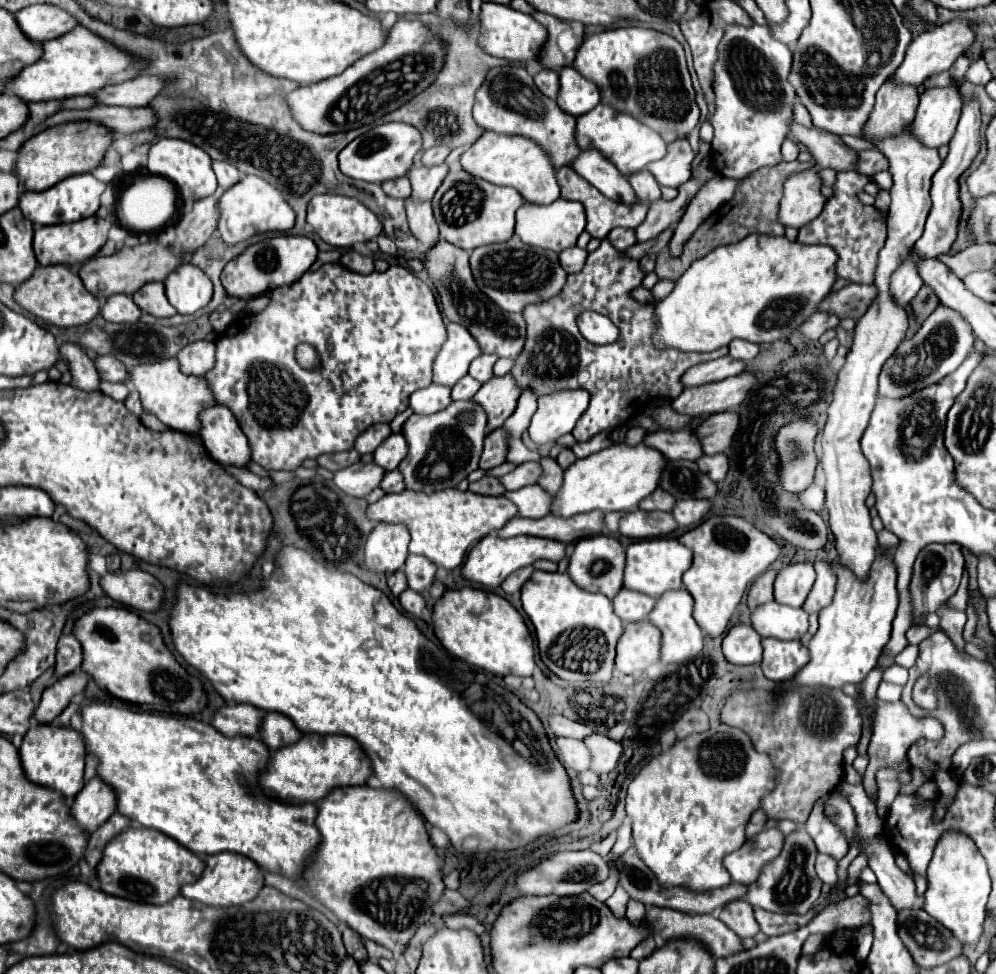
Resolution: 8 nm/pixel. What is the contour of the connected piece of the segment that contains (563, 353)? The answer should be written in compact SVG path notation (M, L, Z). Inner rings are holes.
M603 240L601 246L587 256L583 270L567 276L557 296L539 304L529 304L523 310L527 340L521 354L515 358L511 376L521 390L531 390L537 396L577 388L587 390L591 402L573 432L577 442L587 442L601 432L621 426L633 416L633 404L641 400L647 404L661 396L677 398L683 392L681 376L687 368L727 354L727 348L709 354L693 352L689 356L681 356L681 352L653 352L653 344L649 344L649 332L653 332L653 304L639 304L631 298L631 290L641 286L643 278L639 262L625 260L621 252ZM585 310L615 314L615 320L621 320L619 340L605 346L583 342L577 318Z

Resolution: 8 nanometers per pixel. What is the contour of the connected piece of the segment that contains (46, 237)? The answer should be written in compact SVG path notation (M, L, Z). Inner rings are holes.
M97 216L83 218L79 222L69 222L69 224L39 226L35 230L35 238L33 238L33 250L35 250L37 262L41 266L49 266L49 264L75 266L75 264L81 264L83 260L93 258L103 248L103 244L107 242L109 228L111 228L111 224L103 218L97 218Z

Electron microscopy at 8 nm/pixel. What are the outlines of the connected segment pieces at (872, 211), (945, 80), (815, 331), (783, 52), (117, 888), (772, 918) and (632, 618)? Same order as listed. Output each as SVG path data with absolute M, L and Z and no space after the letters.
M837 172L837 180L833 184L833 196L825 202L823 212L809 224L799 230L801 244L823 244L831 246L839 260L837 260L837 276L845 278L855 284L873 284L875 266L877 266L877 252L883 248L887 238L887 224L881 210L875 206L865 206L857 198L863 186L869 182L869 176L859 172Z
M943 72L943 74L931 76L929 80L925 80L923 86L925 86L927 90L929 90L929 88L947 88L947 86L951 86L951 76L949 76L949 72Z
M815 312L815 314L811 314L797 330L799 330L805 338L809 338L809 340L819 340L821 334L825 334L825 332L831 330L831 328L835 328L837 324L839 324L837 316Z
M727 24L723 38L717 46L717 60L713 64L713 92L717 110L711 116L711 124L715 128L715 136L711 142L711 158L721 176L743 180L751 172L763 166L775 166L781 162L781 144L789 134L789 120L793 120L793 102L795 92L787 82L789 74L789 48L769 36L767 26L739 26Z
M129 826L107 842L103 858L97 864L97 880L101 884L101 890L107 894L121 896L133 902L165 904L179 894L183 884L197 880L203 868L203 858L177 844L173 838L151 828Z
M825 906L819 908L811 908L807 914L775 914L775 912L767 912L763 908L755 908L755 920L759 922L759 928L763 934L767 936L781 936L787 932L793 932L801 926L805 926L807 922L811 922L811 918L815 918Z
M621 588L617 592L617 596L613 598L613 608L615 608L615 614L625 622L641 622L649 616L649 612L653 610L655 606L655 598L647 596L647 594L641 594L641 592L635 592L635 590L629 590L629 588Z

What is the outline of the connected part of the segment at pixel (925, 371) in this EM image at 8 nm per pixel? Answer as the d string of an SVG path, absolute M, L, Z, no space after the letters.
M939 306L923 324L923 328L909 340L899 344L899 350L885 362L879 374L879 394L883 396L907 396L909 392L921 390L929 384L939 382L953 370L957 370L963 360L971 354L975 344L973 332L957 312L951 312L945 306Z

